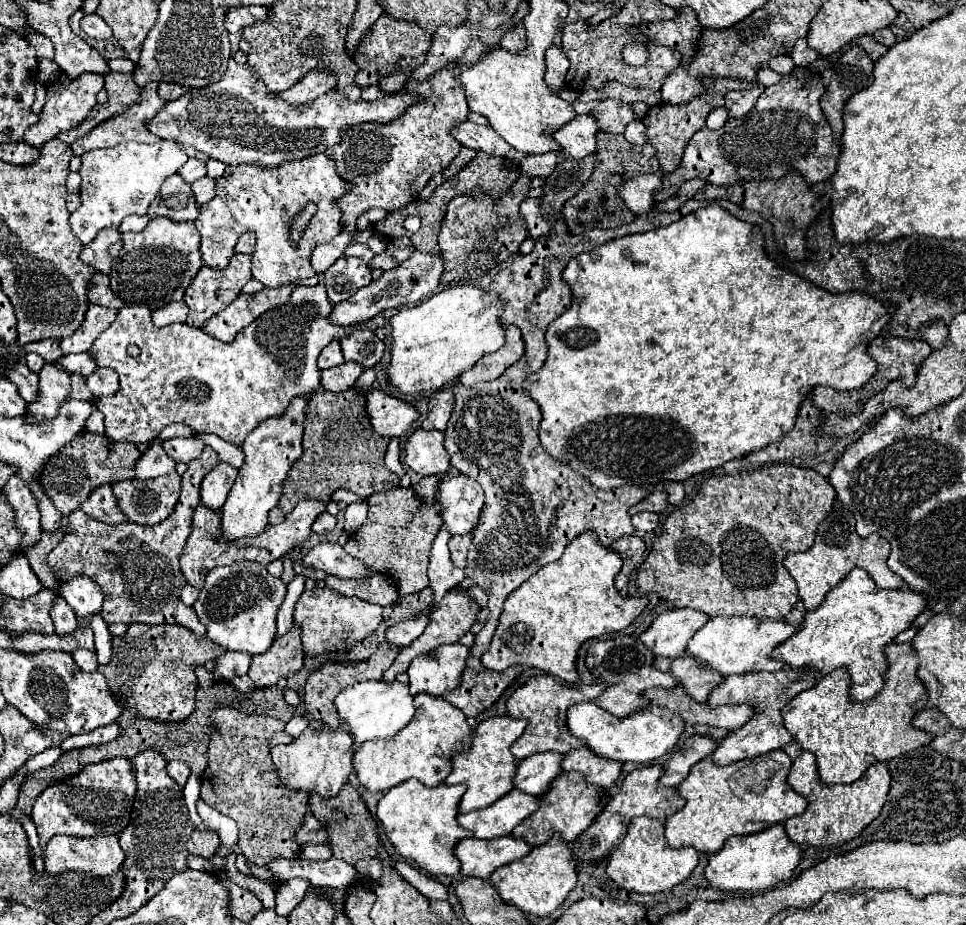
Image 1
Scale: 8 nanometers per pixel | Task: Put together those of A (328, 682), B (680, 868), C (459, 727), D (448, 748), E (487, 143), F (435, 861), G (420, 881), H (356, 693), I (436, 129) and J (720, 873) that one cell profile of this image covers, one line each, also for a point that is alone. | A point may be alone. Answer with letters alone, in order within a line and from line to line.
A
B
C D
E
F
G
H
I
J

